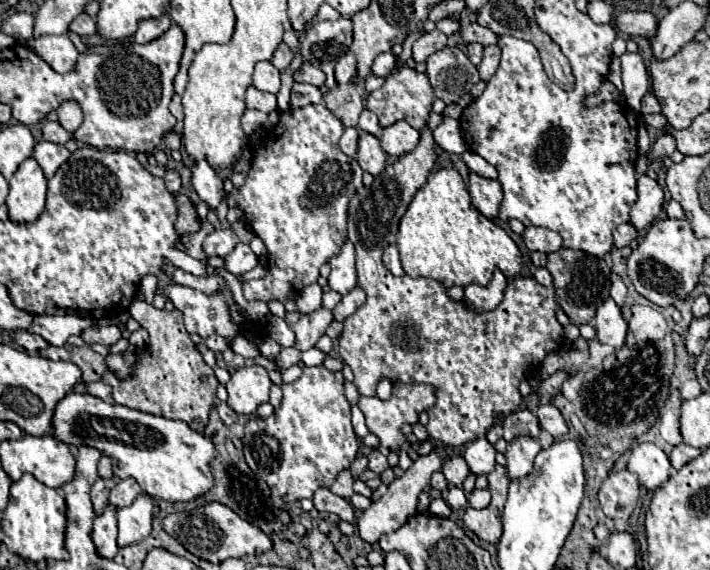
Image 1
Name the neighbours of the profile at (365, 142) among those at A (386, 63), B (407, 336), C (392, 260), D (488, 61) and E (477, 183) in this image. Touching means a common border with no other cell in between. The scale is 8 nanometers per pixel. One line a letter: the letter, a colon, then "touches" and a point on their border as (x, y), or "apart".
A: apart
B: touches (382, 171)
C: apart
D: apart
E: apart

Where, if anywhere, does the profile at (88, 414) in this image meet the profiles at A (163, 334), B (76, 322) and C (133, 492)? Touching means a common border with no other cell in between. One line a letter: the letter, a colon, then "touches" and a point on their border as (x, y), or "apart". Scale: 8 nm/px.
A: touches (157, 415)
B: apart
C: touches (135, 481)

